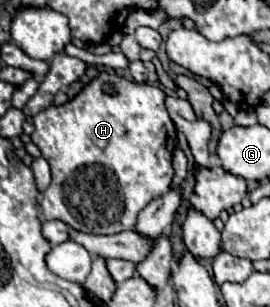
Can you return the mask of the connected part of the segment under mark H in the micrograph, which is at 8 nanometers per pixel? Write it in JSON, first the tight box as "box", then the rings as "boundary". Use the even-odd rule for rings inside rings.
{"box":[32,71,176,235],"boundary":[[[102,71],[94,81],[90,81],[74,99],[70,99],[68,103],[64,105],[52,105],[48,107],[46,111],[40,111],[38,115],[34,115],[34,133],[32,133],[32,143],[40,149],[42,157],[50,163],[50,171],[52,171],[52,183],[48,185],[48,189],[42,193],[40,197],[40,211],[44,213],[44,219],[60,219],[64,221],[66,225],[70,225],[72,229],[80,229],[84,233],[96,233],[96,235],[112,235],[112,233],[120,233],[120,231],[126,231],[126,229],[132,229],[134,223],[136,223],[136,217],[138,213],[156,197],[162,197],[164,193],[170,191],[170,181],[172,181],[172,175],[174,175],[174,169],[172,169],[172,153],[176,149],[176,127],[164,107],[164,97],[166,93],[158,87],[152,87],[148,83],[140,85],[140,83],[132,83],[132,81],[126,81],[118,75],[114,75],[112,71]],[[110,83],[114,85],[114,95],[106,93],[102,87]]]}

